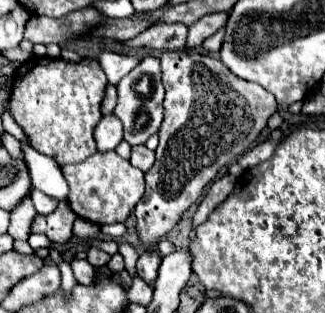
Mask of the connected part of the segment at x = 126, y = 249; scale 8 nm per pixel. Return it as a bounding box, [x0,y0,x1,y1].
[118,244,139,276]

